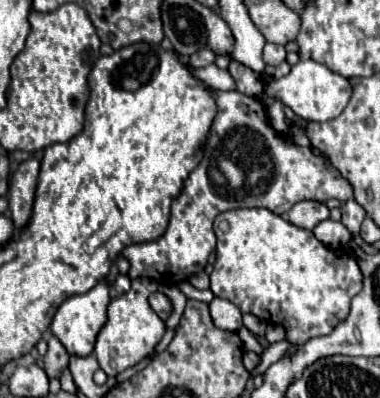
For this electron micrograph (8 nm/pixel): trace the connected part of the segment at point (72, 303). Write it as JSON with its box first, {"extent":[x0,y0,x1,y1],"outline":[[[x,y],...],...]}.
{"extent":[51,281,111,357],"outline":[[[101,281],[91,291],[65,299],[63,305],[57,309],[57,313],[53,317],[53,323],[51,323],[51,331],[61,341],[61,345],[67,349],[69,355],[87,357],[87,355],[93,353],[97,333],[107,323],[107,305],[109,305],[109,301],[111,301],[109,285],[105,281]]]}

